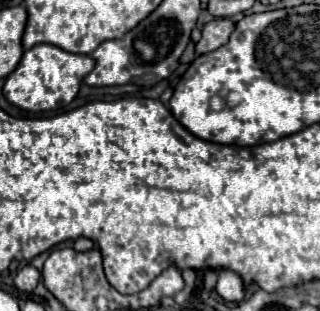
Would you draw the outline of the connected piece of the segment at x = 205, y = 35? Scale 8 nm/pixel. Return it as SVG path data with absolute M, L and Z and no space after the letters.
M216 18L216 20L208 22L202 30L200 42L196 44L196 52L206 54L206 52L212 52L212 50L220 48L222 44L228 42L234 28L236 28L236 24L228 18Z

